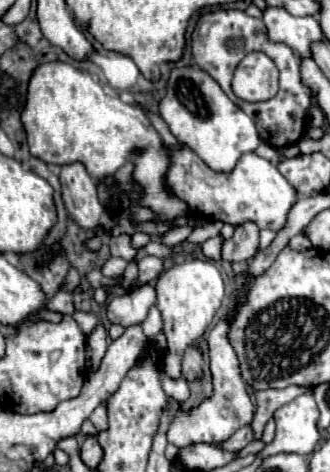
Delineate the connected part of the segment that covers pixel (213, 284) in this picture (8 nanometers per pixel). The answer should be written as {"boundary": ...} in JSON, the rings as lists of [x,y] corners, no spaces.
{"boundary":[[[187,260],[183,264],[175,264],[165,270],[155,284],[157,290],[157,306],[163,316],[163,332],[167,336],[167,354],[163,358],[163,370],[169,378],[181,378],[181,362],[189,344],[193,344],[207,326],[211,324],[215,312],[219,310],[225,290],[219,270],[207,260]]]}

